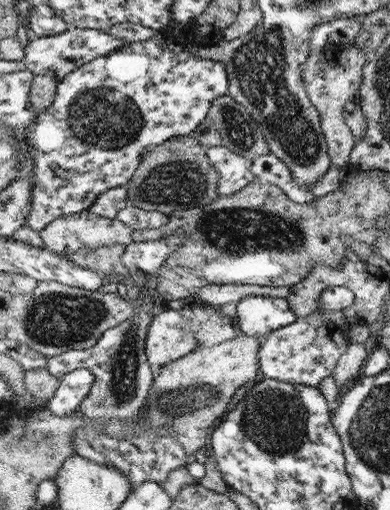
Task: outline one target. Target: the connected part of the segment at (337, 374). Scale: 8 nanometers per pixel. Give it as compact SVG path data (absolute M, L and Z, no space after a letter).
M350 343L348 349L339 357L331 374L337 386L349 386L357 378L361 379L368 355L364 344Z

